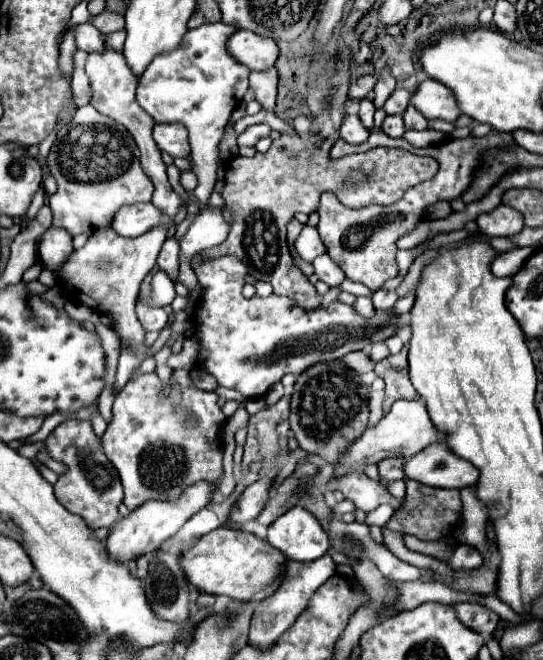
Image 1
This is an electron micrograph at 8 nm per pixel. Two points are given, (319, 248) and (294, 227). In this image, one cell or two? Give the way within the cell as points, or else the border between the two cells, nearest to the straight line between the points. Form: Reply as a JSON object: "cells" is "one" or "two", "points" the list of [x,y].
{"cells":"two","points":[[295,253],[294,244],[297,240],[297,237],[301,234],[304,225]]}

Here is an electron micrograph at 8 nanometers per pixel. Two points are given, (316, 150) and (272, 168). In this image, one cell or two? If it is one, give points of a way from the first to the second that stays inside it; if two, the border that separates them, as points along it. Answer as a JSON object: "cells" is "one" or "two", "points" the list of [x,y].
{"cells":"one","points":[[273,171]]}

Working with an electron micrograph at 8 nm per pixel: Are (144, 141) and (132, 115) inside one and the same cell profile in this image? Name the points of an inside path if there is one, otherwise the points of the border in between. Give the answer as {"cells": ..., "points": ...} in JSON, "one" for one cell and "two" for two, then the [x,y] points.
{"cells":"one","points":[[140,128]]}

